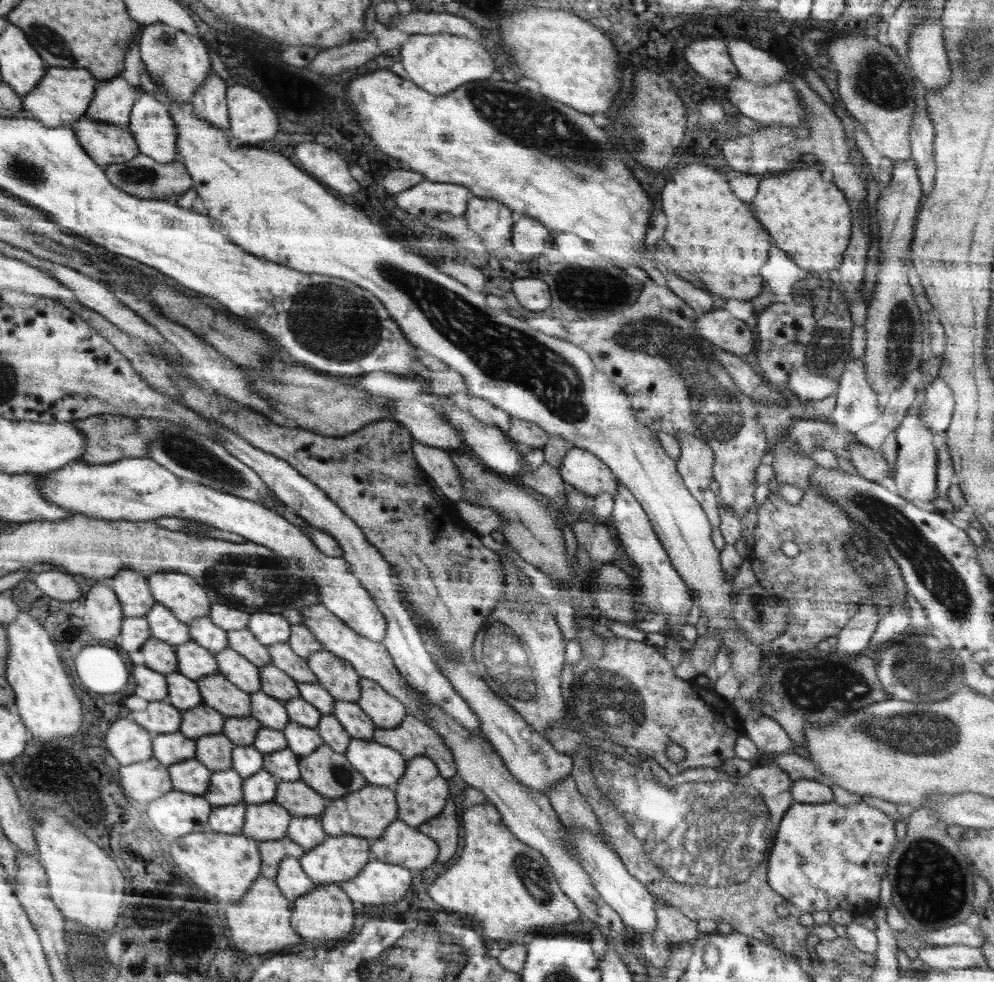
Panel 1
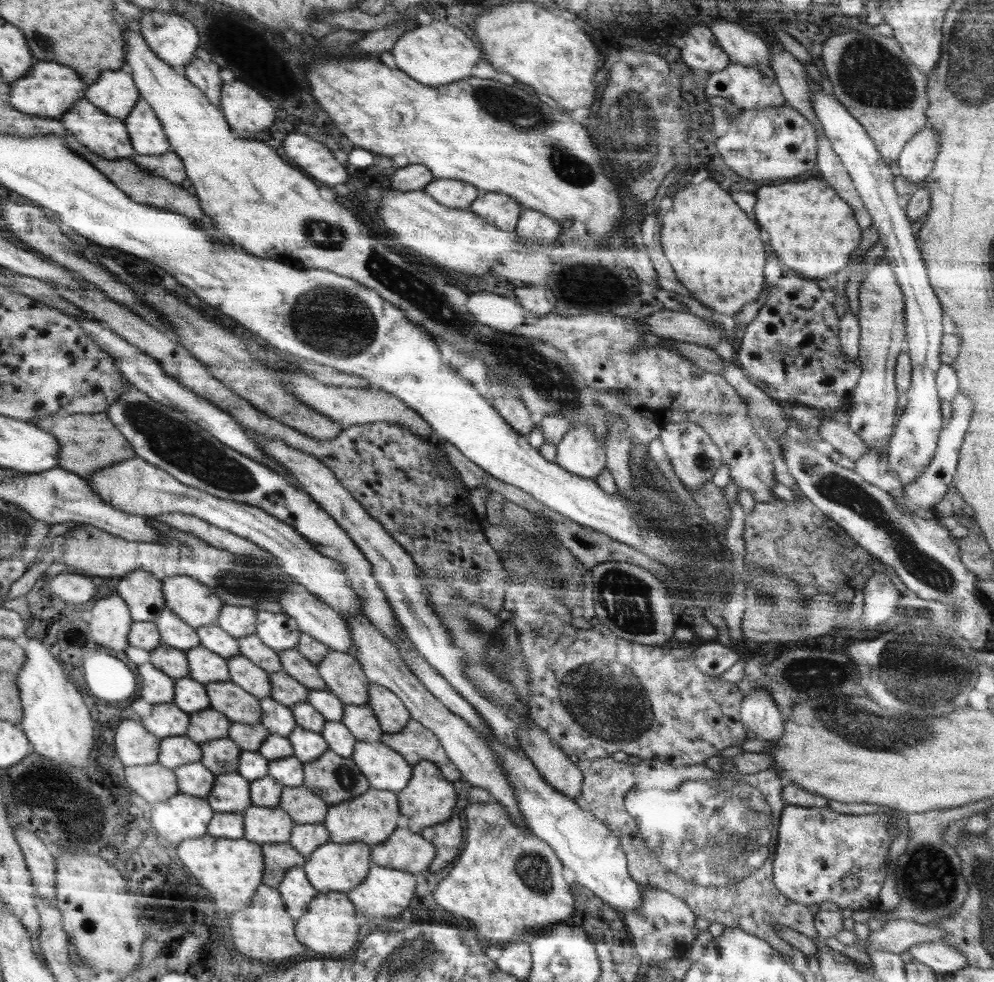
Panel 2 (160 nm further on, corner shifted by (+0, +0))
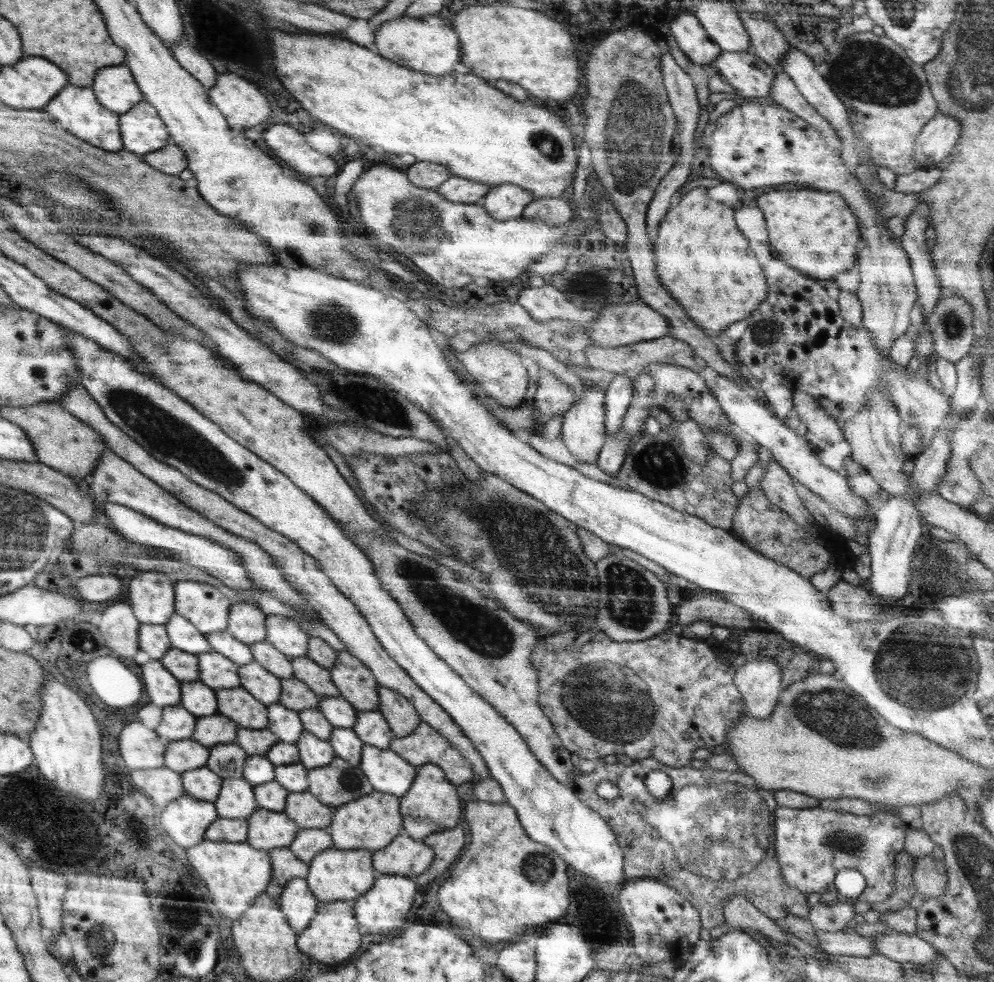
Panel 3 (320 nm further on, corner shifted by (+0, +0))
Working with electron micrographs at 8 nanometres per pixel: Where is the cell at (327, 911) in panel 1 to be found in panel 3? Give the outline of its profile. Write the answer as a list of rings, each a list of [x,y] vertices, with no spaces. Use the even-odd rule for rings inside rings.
[[[353,900],[320,902],[309,928],[303,930],[298,937],[300,949],[324,964],[338,964],[352,958],[360,948],[360,938],[362,938],[358,932],[357,918],[354,918],[354,905]]]

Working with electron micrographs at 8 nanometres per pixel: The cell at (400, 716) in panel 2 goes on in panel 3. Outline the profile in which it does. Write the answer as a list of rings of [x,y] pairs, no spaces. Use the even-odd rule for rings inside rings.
[[[379,687],[378,710],[386,719],[394,736],[404,738],[406,735],[412,734],[422,720],[408,698],[404,698],[402,694],[390,689]]]

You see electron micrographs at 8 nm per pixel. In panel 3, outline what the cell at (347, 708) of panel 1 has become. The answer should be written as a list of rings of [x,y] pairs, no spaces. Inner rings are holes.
[[[379,710],[358,711],[352,729],[361,737],[364,745],[372,745],[380,749],[389,748],[395,737]]]

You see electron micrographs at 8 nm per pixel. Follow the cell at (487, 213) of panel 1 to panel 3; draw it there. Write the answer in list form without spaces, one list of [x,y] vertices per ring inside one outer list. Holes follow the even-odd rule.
[[[504,183],[492,187],[478,204],[487,210],[490,218],[500,222],[522,217],[524,209],[533,199],[533,194],[521,186]]]

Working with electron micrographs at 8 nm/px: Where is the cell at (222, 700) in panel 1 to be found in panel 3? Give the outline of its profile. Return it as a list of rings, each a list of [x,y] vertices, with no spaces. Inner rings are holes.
[[[245,687],[216,689],[218,714],[227,716],[240,727],[260,730],[269,725],[269,709],[253,698]]]

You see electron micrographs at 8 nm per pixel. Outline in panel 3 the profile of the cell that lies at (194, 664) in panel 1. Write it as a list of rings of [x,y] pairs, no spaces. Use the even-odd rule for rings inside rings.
[[[210,650],[197,655],[200,659],[199,680],[213,689],[241,686],[240,666],[226,655]]]

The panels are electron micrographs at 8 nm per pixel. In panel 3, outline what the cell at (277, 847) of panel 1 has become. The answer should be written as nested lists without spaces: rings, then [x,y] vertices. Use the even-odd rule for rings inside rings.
[[[288,847],[273,849],[269,852],[272,865],[272,878],[265,893],[278,900],[282,891],[293,878],[305,878],[309,864],[302,862]]]

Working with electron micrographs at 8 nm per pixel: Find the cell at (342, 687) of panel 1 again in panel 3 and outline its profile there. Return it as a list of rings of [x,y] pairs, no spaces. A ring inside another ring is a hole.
[[[347,650],[337,651],[338,658],[330,669],[332,682],[338,688],[340,697],[358,711],[376,711],[379,708],[378,689],[380,685],[374,673]]]

